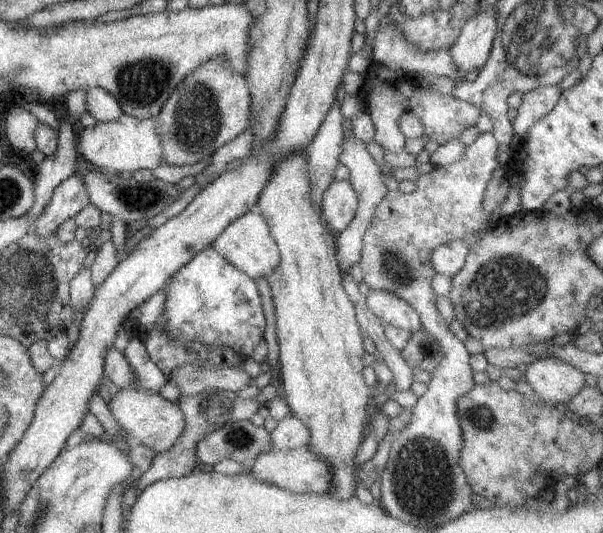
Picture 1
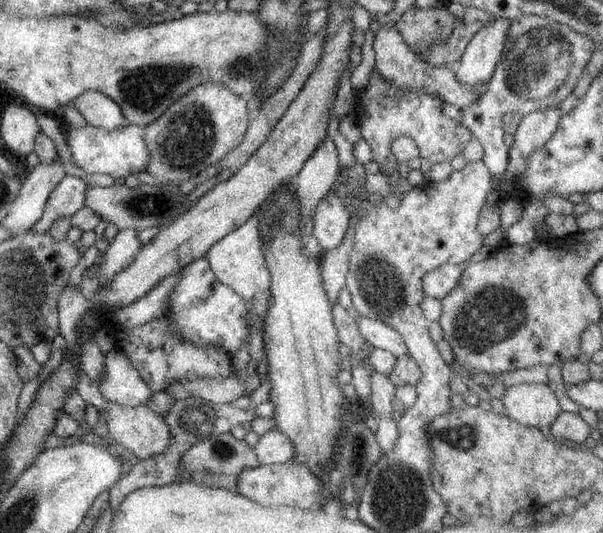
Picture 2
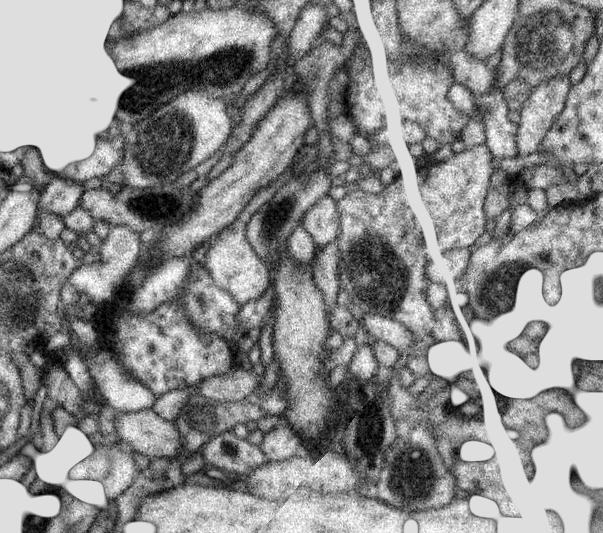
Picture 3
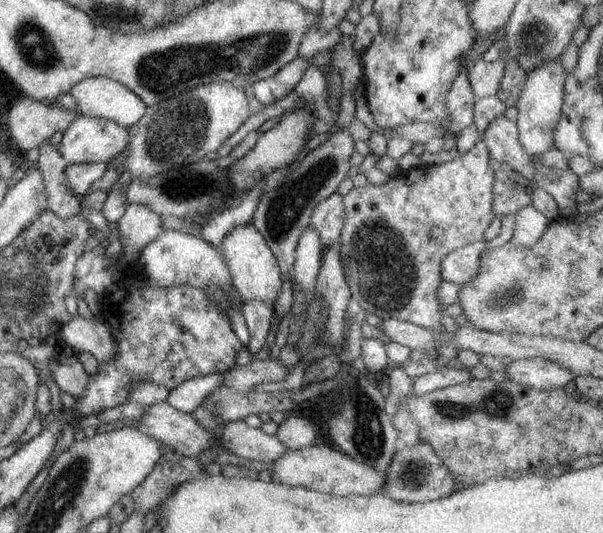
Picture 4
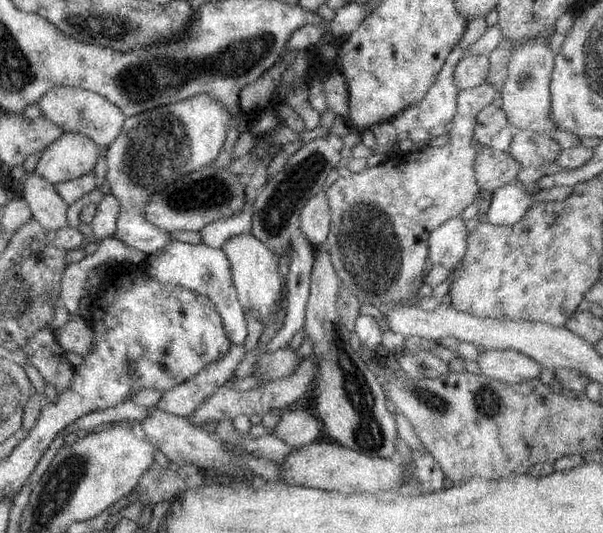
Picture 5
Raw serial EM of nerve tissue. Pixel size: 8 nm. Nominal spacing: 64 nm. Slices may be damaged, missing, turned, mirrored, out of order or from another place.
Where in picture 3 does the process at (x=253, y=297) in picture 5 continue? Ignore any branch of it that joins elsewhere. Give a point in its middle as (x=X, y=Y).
(x=230, y=262)

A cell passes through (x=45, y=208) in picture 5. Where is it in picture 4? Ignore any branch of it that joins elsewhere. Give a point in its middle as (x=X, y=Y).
(x=63, y=204)

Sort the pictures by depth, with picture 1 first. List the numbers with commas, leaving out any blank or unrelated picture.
1, 2, 3, 4, 5

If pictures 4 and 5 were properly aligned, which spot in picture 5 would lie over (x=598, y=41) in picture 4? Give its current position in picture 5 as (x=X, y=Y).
(x=586, y=35)

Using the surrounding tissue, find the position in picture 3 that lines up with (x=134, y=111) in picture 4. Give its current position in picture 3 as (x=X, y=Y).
(x=115, y=128)

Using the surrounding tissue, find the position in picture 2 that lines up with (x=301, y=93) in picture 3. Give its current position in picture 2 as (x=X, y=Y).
(x=315, y=99)

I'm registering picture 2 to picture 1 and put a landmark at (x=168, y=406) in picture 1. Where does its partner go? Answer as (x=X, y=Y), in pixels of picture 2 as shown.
(x=151, y=414)

